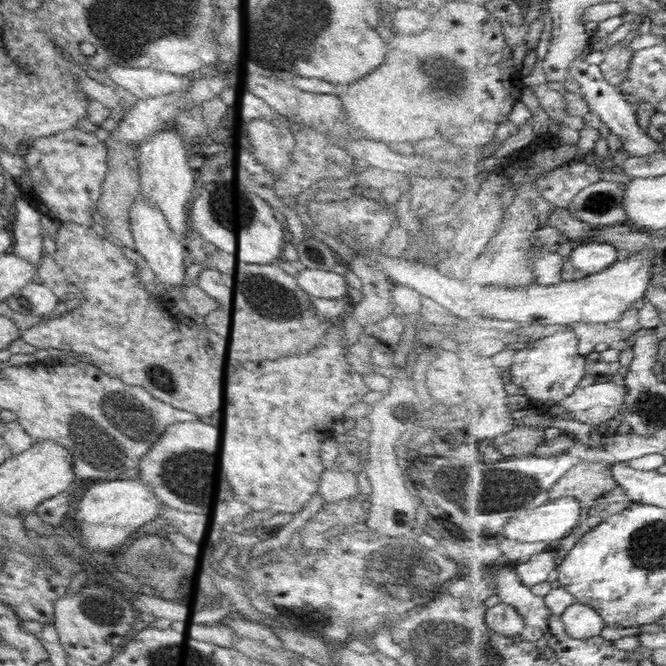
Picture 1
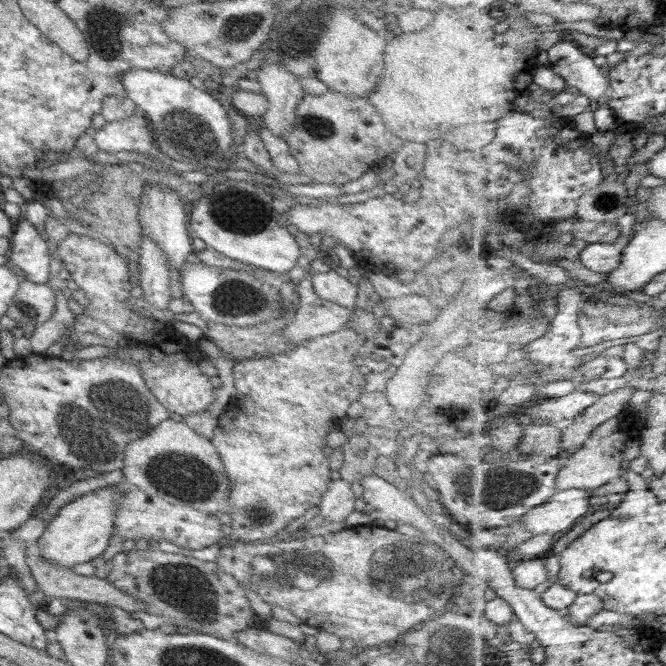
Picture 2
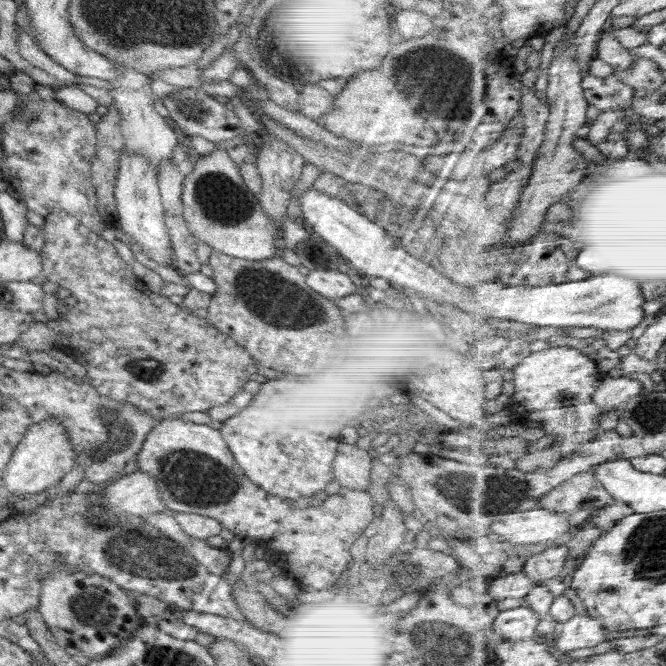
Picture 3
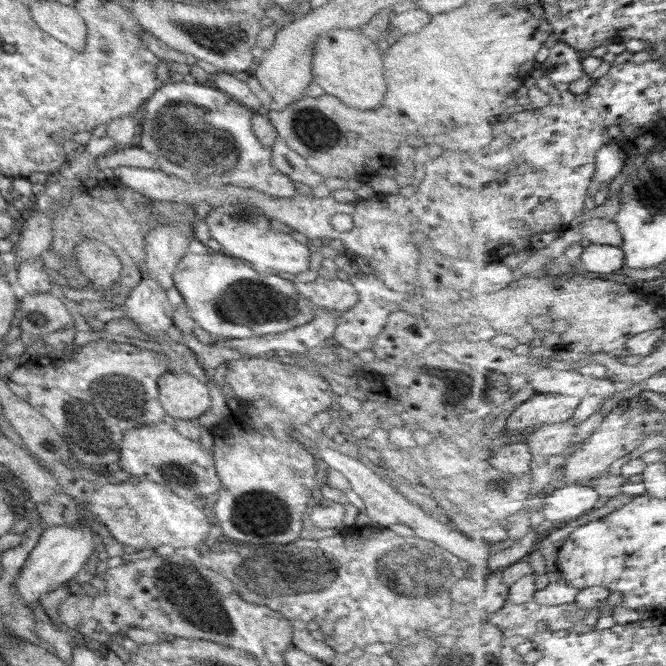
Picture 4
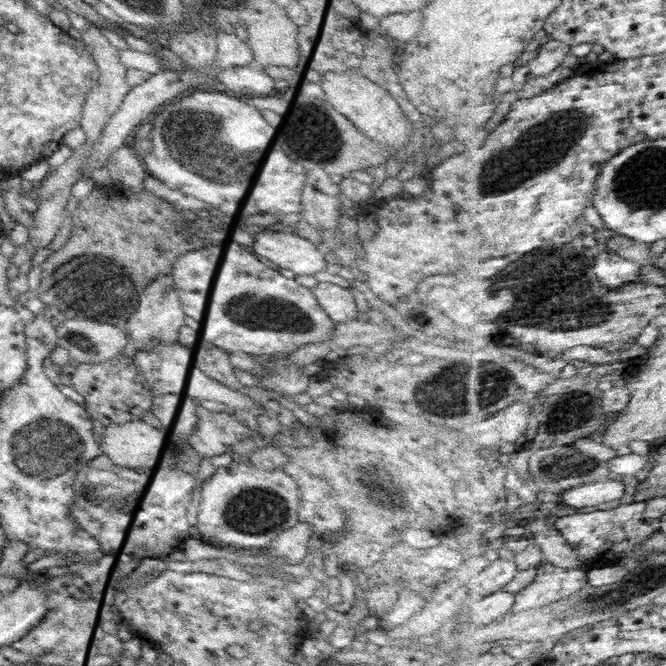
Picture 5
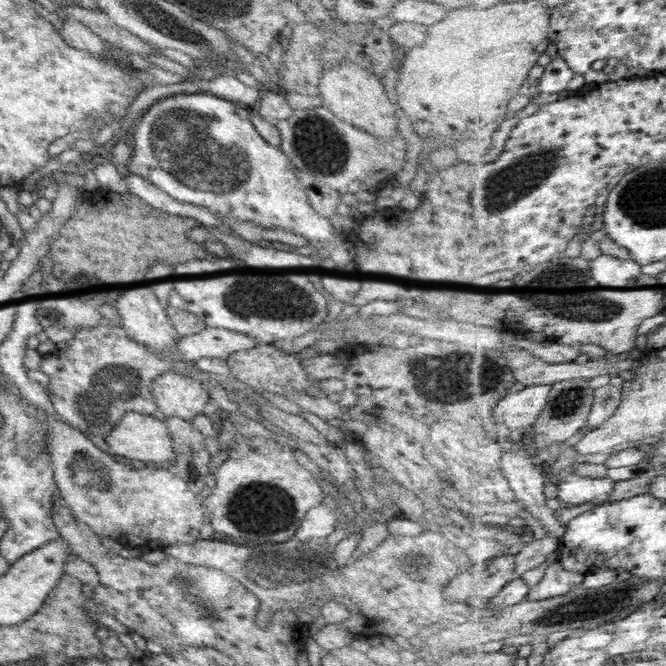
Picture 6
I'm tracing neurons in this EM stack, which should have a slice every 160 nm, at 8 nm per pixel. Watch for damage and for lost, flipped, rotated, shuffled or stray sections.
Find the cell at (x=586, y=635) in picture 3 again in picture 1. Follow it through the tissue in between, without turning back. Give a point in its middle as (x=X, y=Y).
(x=581, y=622)

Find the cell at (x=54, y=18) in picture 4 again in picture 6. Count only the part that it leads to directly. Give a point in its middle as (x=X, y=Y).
(x=79, y=37)

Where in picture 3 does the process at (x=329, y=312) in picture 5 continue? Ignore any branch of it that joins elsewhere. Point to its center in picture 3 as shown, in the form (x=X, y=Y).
(x=333, y=286)

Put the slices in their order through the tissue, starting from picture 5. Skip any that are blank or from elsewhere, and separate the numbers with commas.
5, 6, 4, 2, 1, 3

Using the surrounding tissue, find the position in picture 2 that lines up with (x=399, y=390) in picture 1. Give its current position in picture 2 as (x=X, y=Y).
(x=407, y=391)

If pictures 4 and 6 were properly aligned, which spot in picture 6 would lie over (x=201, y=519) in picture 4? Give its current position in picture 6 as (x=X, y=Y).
(x=201, y=514)

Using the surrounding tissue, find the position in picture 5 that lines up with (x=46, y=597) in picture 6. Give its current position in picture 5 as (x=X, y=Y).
(x=53, y=606)

